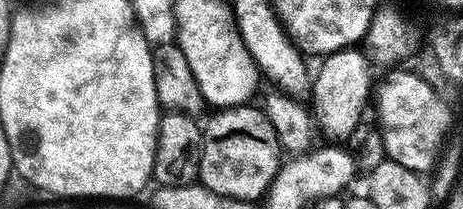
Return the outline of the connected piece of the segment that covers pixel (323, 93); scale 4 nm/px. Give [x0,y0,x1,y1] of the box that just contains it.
[310,48,374,140]

